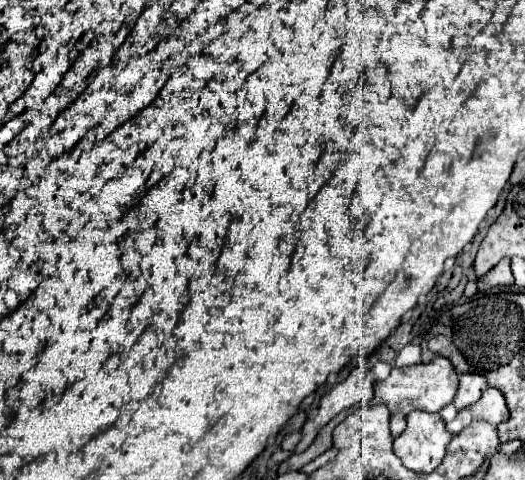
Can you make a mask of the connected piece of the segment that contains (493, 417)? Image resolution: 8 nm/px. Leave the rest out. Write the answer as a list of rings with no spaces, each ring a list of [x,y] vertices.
[[[489,387],[477,403],[473,403],[471,407],[461,409],[457,413],[457,417],[451,423],[447,423],[447,429],[453,435],[457,435],[457,433],[461,433],[465,427],[469,427],[475,421],[487,421],[487,423],[497,427],[505,419],[509,419],[509,407],[507,407],[505,395],[501,391]]]

